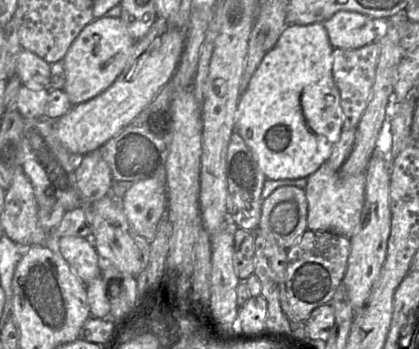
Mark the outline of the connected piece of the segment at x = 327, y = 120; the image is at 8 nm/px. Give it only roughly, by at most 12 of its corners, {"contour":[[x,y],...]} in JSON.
{"contour":[[323,23],[289,24],[241,94],[267,179],[310,176],[343,131]]}

